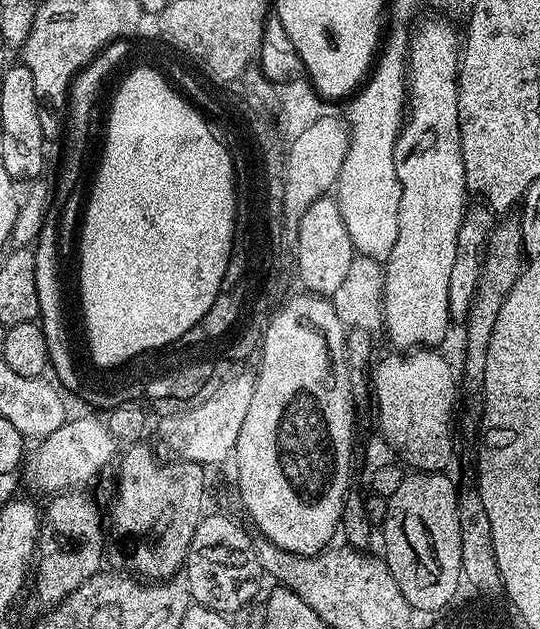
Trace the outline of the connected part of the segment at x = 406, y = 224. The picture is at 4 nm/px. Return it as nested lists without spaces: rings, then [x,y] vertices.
[[[437,19],[423,24],[418,31],[414,30],[411,35],[411,46],[407,60],[407,114],[405,122],[401,125],[401,132],[395,141],[395,173],[401,186],[399,197],[399,237],[395,237],[395,249],[391,249],[389,258],[384,260],[385,268],[385,317],[383,320],[384,334],[389,334],[389,339],[397,349],[433,349],[445,339],[449,331],[451,320],[449,317],[449,306],[447,305],[447,284],[451,273],[451,265],[455,261],[455,245],[459,237],[459,225],[463,221],[467,210],[465,195],[465,166],[463,165],[463,149],[461,148],[461,134],[459,133],[459,97],[457,96],[457,72],[461,65],[461,52],[463,50],[463,39],[445,23]]]

